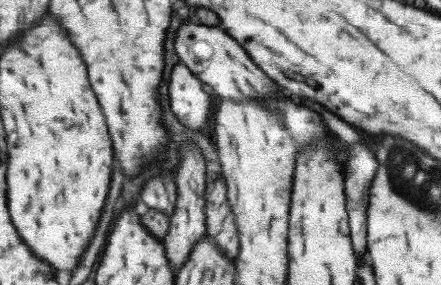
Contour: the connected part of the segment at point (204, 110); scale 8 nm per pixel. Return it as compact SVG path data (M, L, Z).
M184 62L176 65L170 78L169 96L172 111L184 126L195 132L206 126L212 108L210 94L204 92L202 83L198 75Z

